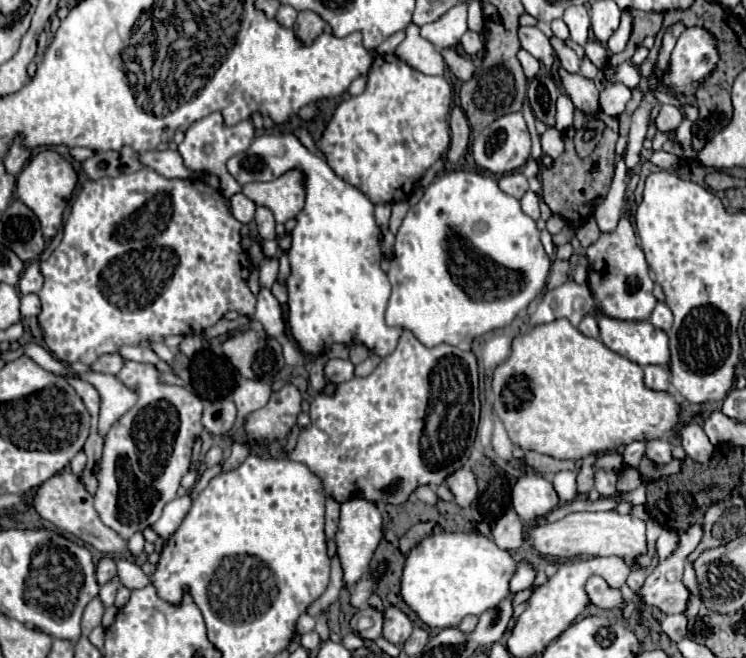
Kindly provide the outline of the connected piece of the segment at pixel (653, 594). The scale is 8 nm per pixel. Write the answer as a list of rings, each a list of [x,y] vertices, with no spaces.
[[[693,525],[681,535],[677,551],[651,571],[643,589],[637,593],[647,605],[659,607],[663,613],[683,613],[689,599],[689,591],[681,583],[683,561],[697,547],[701,535],[701,525]]]

